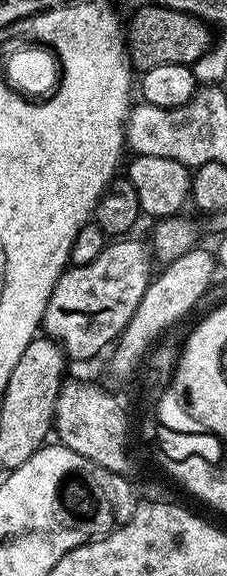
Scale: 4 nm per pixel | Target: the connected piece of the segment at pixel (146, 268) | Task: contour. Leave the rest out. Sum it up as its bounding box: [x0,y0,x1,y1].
[42,239,152,361]

